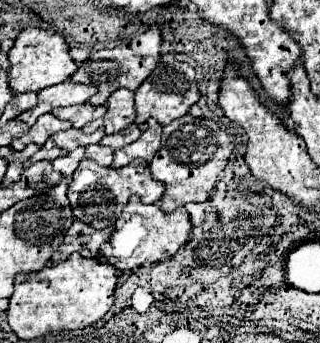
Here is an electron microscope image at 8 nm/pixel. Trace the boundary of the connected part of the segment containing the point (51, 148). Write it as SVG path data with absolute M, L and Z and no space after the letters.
M49 138L49 140L25 162L25 166L31 166L31 164L35 164L35 162L39 162L39 160L55 160L57 156L65 156L65 154L67 154L67 152L61 150L61 148L57 148L55 142Z

